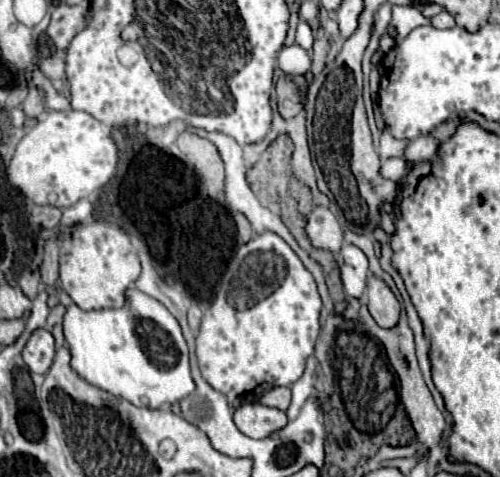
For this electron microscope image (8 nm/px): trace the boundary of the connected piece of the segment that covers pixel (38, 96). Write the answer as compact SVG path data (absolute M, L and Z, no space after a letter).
M29 88L29 94L27 94L25 102L23 102L23 110L25 110L27 116L33 116L33 118L43 114L45 102L43 102L43 94L37 88Z

